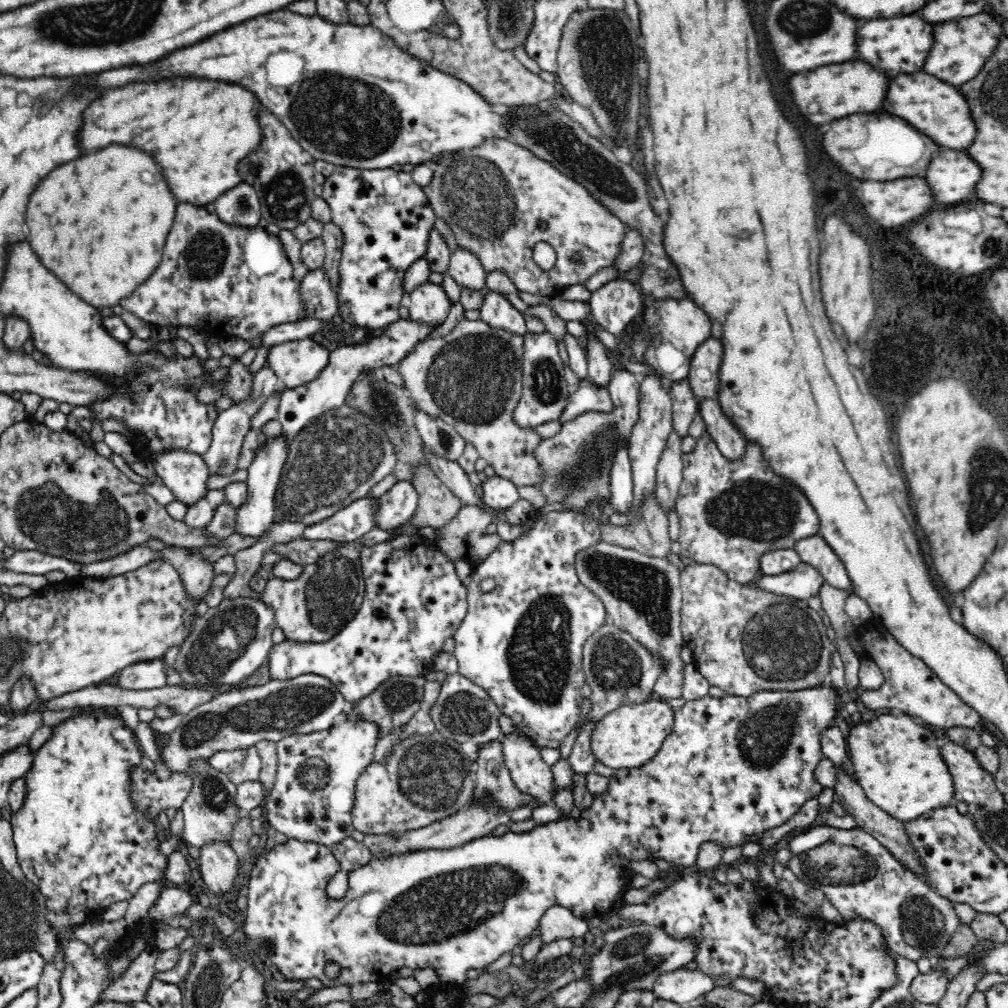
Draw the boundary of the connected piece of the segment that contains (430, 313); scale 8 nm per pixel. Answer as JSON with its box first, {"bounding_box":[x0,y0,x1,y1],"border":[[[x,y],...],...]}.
{"bounding_box":[406,282,451,328],"border":[[[429,282],[421,285],[406,302],[409,318],[416,323],[437,328],[448,317],[451,303],[441,285],[435,286]]]}

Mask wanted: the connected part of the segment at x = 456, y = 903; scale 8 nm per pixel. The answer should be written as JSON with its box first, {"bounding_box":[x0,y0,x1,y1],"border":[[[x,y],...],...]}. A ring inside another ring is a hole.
{"bounding_box":[241,687,836,987],"border":[[[816,687],[794,692],[757,692],[749,697],[726,695],[722,698],[713,698],[706,695],[700,700],[689,700],[675,712],[674,727],[672,733],[666,736],[660,752],[641,768],[622,769],[615,771],[609,777],[608,792],[602,796],[594,797],[591,807],[581,812],[580,820],[558,819],[545,825],[534,827],[527,833],[514,833],[508,831],[502,836],[486,835],[478,840],[472,840],[460,848],[452,850],[426,850],[426,852],[410,852],[404,856],[390,856],[390,858],[373,858],[366,866],[348,871],[349,889],[344,897],[334,899],[328,897],[326,885],[329,878],[336,872],[342,870],[341,864],[336,861],[331,849],[320,844],[288,840],[286,844],[276,845],[273,850],[258,862],[253,864],[248,891],[248,905],[246,918],[241,928],[245,936],[253,941],[254,945],[266,952],[267,958],[274,964],[283,979],[288,980],[310,980],[318,979],[323,987],[339,987],[341,985],[352,986],[362,982],[382,983],[392,973],[398,971],[402,966],[408,968],[422,969],[433,967],[442,983],[450,985],[462,985],[466,977],[466,971],[470,968],[484,968],[491,965],[502,954],[512,951],[518,942],[530,936],[539,928],[539,922],[544,913],[551,906],[564,906],[570,909],[576,918],[596,918],[604,912],[612,913],[621,903],[622,893],[628,887],[630,863],[636,860],[656,860],[658,858],[669,862],[672,867],[689,868],[697,861],[700,846],[707,841],[722,843],[724,849],[735,847],[744,842],[752,834],[760,834],[766,830],[772,830],[776,826],[786,822],[802,804],[810,798],[816,799],[822,793],[823,787],[815,782],[814,770],[823,756],[820,736],[821,731],[834,726],[833,719],[836,716],[836,689]],[[326,962],[338,962],[342,966],[340,977],[334,980],[324,975]]]}

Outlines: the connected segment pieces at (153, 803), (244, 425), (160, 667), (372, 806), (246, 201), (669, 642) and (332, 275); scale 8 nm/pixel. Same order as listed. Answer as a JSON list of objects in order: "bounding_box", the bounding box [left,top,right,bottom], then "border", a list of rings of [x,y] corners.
[{"bounding_box":[130,752,191,821],"border":[[[162,752],[154,762],[152,772],[142,766],[133,767],[131,772],[130,799],[136,811],[154,821],[169,808],[181,808],[191,790],[191,774],[174,772],[164,763]]]},{"bounding_box":[202,365,281,476],"border":[[[264,365],[264,368],[253,378],[250,394],[242,402],[233,404],[230,408],[219,412],[212,429],[211,445],[209,446],[209,450],[202,455],[204,463],[208,465],[210,476],[231,476],[236,473],[239,469],[238,460],[240,460],[244,438],[246,438],[246,434],[252,429],[251,420],[264,406],[266,400],[268,400],[268,396],[279,386],[281,385],[278,376],[276,376],[269,366]]]},{"bounding_box":[118,659,166,690],"border":[[[161,659],[130,664],[118,674],[118,686],[128,690],[150,690],[166,686],[166,668]]]},{"bounding_box":[354,732,477,836],"border":[[[435,732],[402,742],[390,762],[370,763],[355,786],[354,830],[368,836],[416,830],[465,808],[473,796],[477,772],[465,748]]]},{"bounding_box":[213,182,262,228],"border":[[[238,182],[213,204],[218,219],[235,228],[254,228],[262,218],[258,193],[246,183]]]},{"bounding_box":[574,539,685,702],"border":[[[603,539],[578,551],[574,566],[581,583],[606,607],[608,621],[629,632],[654,656],[665,662],[665,669],[654,685],[654,697],[666,702],[682,697],[685,664],[680,659],[680,650],[684,645],[680,571],[668,560],[646,556],[633,548],[608,544]]]},{"bounding_box":[321,221,343,303],"border":[[[332,221],[324,226],[321,240],[326,248],[325,262],[321,270],[324,272],[326,279],[332,283],[338,303],[338,292],[340,292],[340,260],[343,248],[343,235],[341,229],[334,226]]]}]

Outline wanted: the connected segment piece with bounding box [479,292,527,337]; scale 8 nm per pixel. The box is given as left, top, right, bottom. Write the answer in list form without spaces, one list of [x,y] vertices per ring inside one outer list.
[[[490,292],[479,309],[480,319],[494,329],[502,329],[514,335],[526,334],[524,316],[512,307],[506,297]]]

